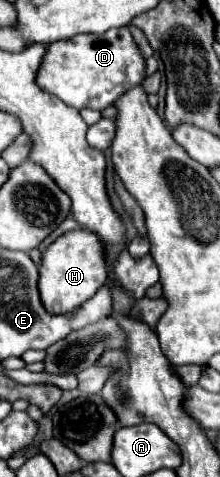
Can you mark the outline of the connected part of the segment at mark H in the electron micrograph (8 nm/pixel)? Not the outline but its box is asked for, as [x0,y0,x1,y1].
[39,229,107,315]

